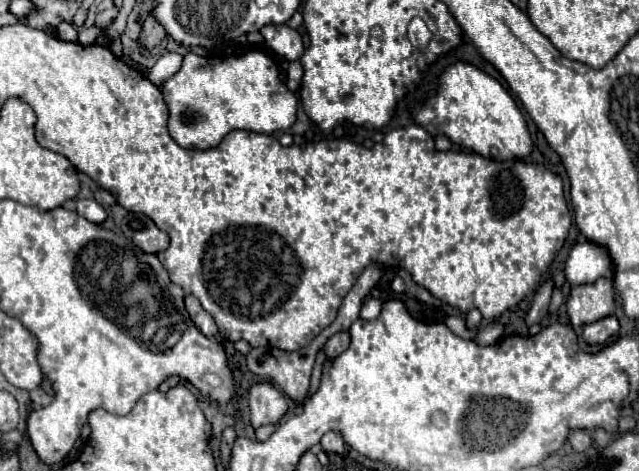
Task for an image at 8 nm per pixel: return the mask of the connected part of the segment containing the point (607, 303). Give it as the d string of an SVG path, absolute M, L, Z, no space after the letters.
M597 279L595 283L577 285L567 297L567 313L571 325L587 325L607 315L613 315L613 283L611 279Z

